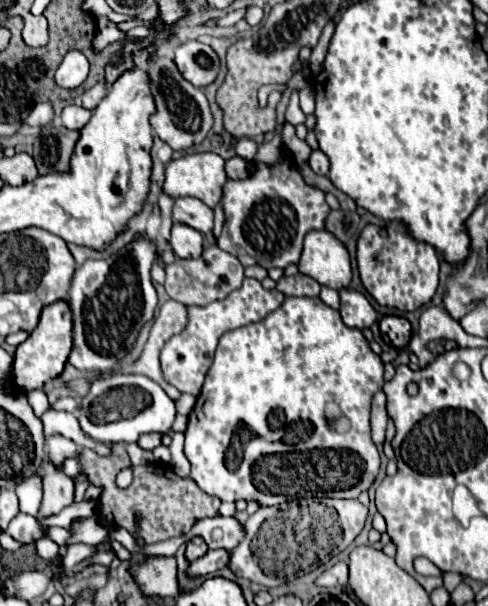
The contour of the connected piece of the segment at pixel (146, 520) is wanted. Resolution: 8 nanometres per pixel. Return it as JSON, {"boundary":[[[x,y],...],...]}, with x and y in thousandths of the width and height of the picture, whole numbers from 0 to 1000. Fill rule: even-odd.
{"boundary":[[[232,733],[227,743],[232,749],[223,756],[199,752],[182,739],[170,739],[162,749],[162,782],[174,782],[182,799],[211,809],[203,818],[203,851],[219,868],[248,868],[277,891],[293,888],[297,898],[322,898],[383,881],[412,855],[445,851],[453,828],[441,818],[412,812],[395,792],[371,789],[359,779],[355,789],[342,789],[322,776],[318,766],[273,769],[256,746],[256,733]],[[256,772],[273,776],[273,795],[260,805],[244,805],[236,792]]]}

